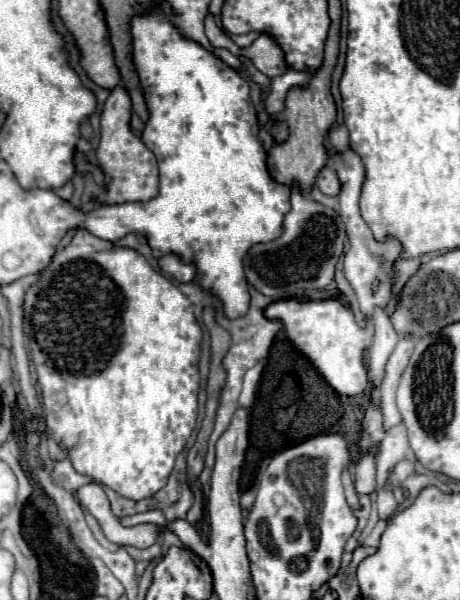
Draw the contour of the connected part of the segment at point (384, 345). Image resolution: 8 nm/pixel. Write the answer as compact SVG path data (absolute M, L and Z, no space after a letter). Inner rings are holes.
M377 307L373 313L373 321L375 321L375 337L373 337L373 345L369 349L367 367L369 367L369 377L371 377L373 385L377 387L383 377L383 367L385 367L389 355L393 353L399 337L395 333L385 309Z

